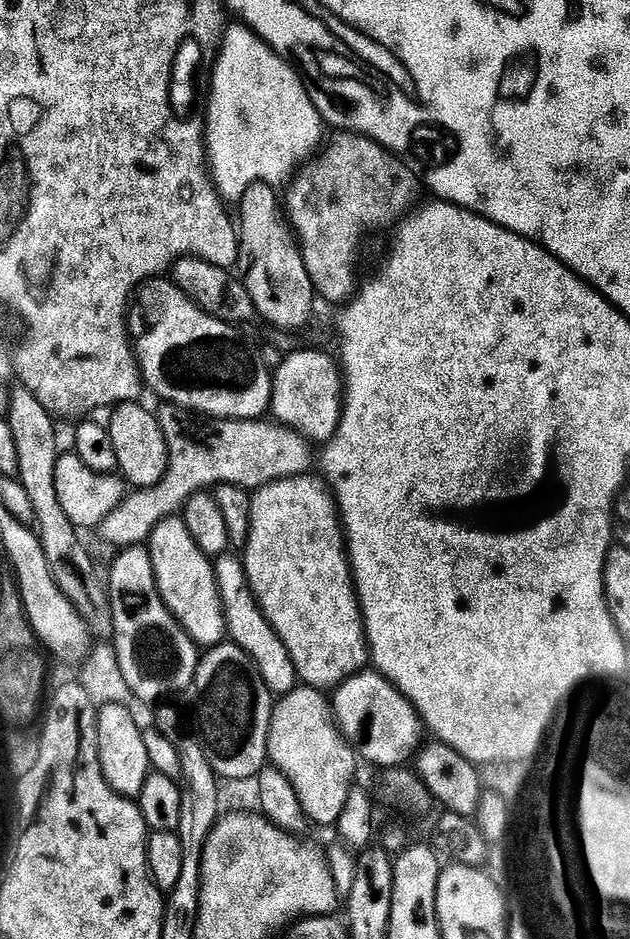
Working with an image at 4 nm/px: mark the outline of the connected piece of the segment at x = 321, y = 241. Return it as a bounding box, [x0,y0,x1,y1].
[284,129,424,303]

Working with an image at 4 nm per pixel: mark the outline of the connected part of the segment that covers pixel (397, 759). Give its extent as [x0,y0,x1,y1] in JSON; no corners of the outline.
[330,670,422,768]

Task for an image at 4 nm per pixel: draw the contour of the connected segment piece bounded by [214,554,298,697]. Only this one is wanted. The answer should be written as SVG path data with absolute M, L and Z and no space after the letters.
M225 554L217 556L214 560L216 569L216 585L220 588L220 598L224 605L224 618L226 632L232 640L256 663L264 684L270 691L276 692L277 697L286 695L297 687L298 677L296 667L290 658L286 646L278 638L275 630L269 626L268 619L260 610L256 597L252 595L252 589L248 587L248 576L244 572L244 566L239 555Z

